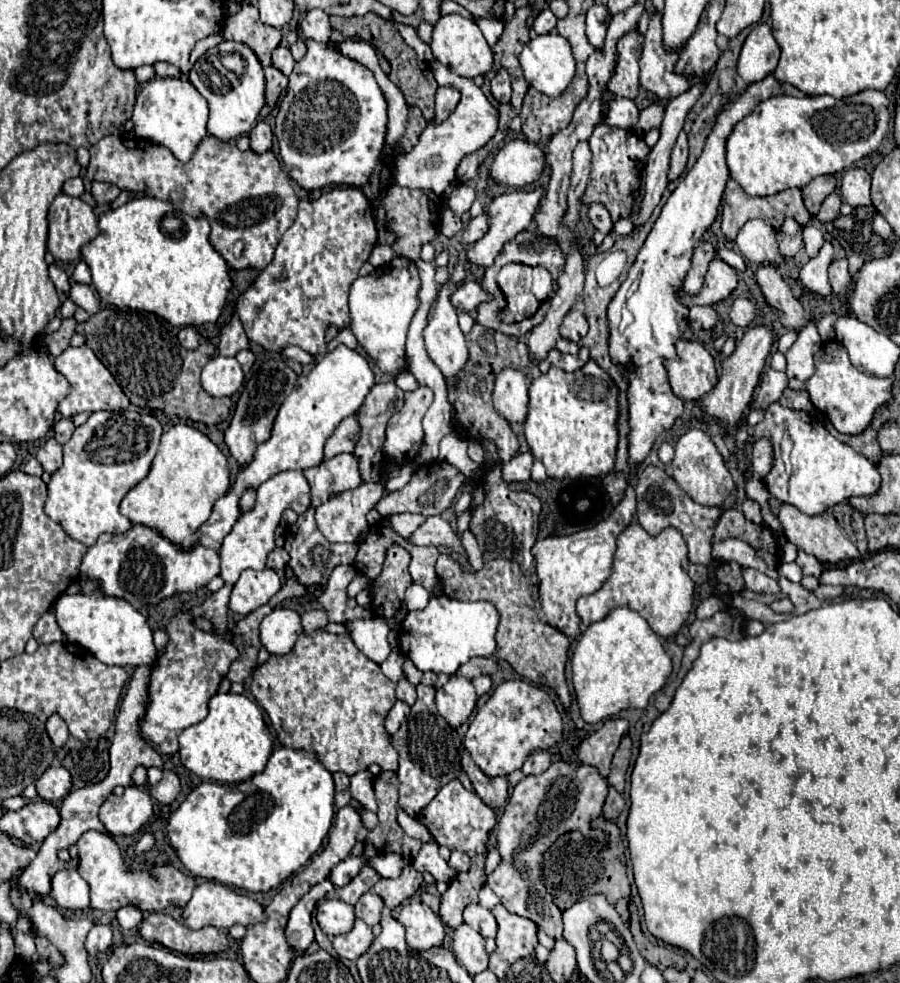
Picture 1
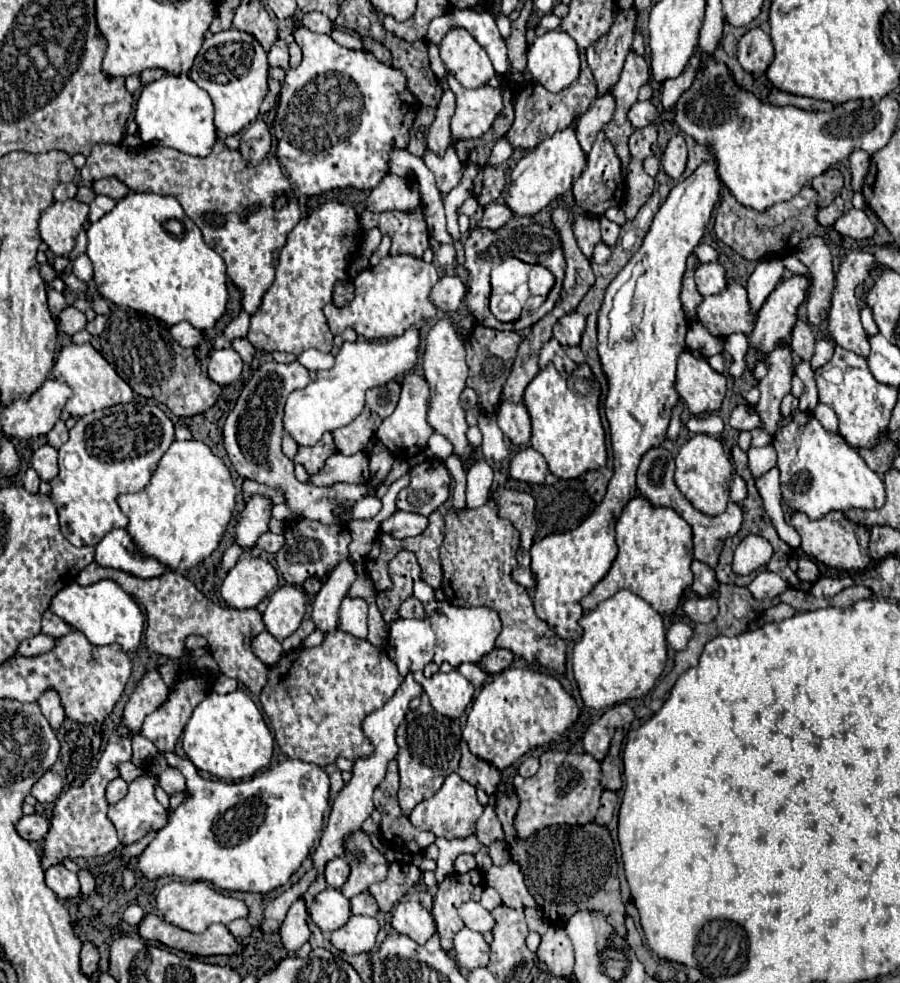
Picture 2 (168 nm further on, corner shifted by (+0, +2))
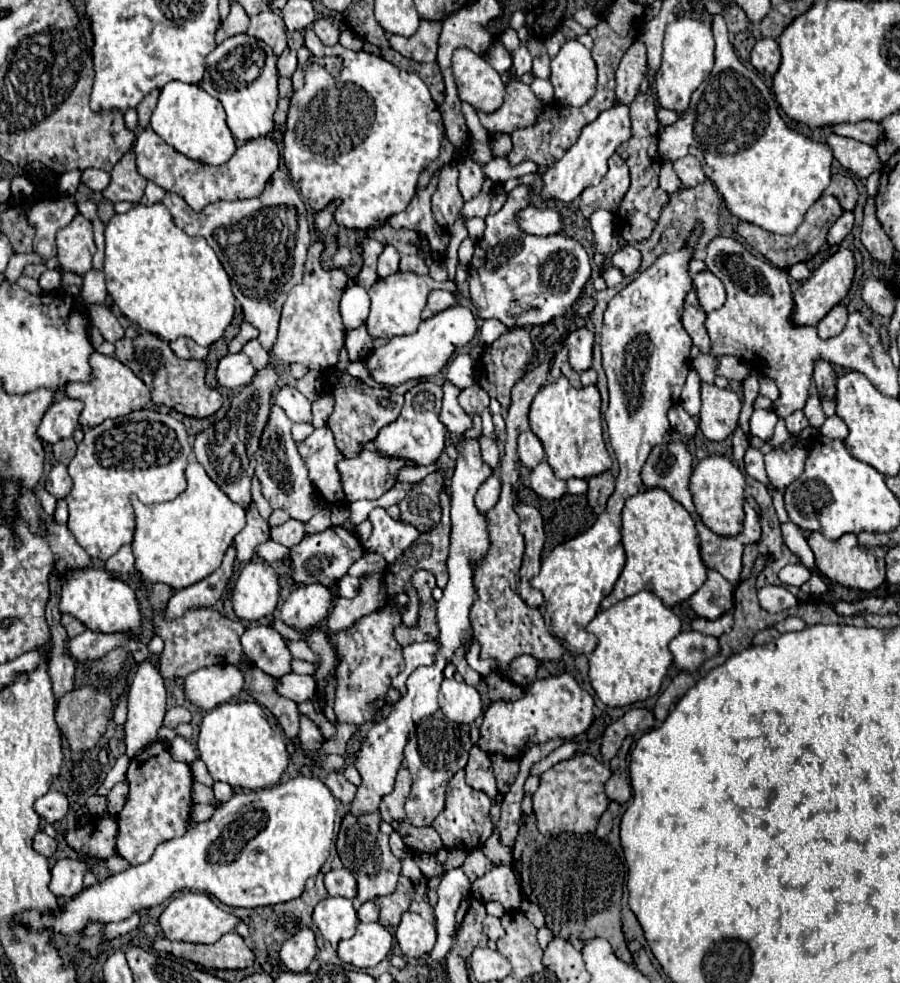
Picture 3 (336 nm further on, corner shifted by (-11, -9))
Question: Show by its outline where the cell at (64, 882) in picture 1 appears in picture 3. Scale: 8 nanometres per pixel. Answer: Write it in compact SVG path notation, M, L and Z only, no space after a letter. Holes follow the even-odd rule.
M58 859L52 867L50 891L56 897L72 899L82 891L82 879L92 869L92 859Z

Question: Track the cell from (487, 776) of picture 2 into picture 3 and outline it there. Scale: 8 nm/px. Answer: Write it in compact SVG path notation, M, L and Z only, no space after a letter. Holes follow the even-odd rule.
M474 745L464 771L466 771L466 783L470 787L484 791L488 797L496 795L496 777L492 773L492 763L486 751Z

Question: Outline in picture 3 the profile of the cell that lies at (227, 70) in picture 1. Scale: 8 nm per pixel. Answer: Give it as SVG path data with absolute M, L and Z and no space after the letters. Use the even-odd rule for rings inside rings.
M240 33L220 43L214 51L208 53L200 87L224 105L228 127L234 139L238 139L240 143L264 137L272 131L272 115L278 103L276 55L266 43L260 43L260 39L250 37L248 33Z

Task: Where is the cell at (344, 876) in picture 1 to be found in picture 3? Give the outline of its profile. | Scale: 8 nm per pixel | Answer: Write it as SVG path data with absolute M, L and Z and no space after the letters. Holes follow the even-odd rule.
M330 869L324 875L324 885L332 897L346 897L346 899L356 897L356 879L346 869Z

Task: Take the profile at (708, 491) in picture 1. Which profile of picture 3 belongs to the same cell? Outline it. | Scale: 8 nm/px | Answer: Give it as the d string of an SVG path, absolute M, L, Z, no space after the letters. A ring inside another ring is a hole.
M706 457L702 459L692 473L690 491L694 497L696 513L700 521L716 535L722 537L736 537L742 531L744 521L744 473L726 457Z

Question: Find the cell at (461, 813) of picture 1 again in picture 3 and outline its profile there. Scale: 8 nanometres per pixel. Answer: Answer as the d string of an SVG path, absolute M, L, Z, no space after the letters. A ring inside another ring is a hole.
M460 769L448 781L448 787L446 787L446 807L434 819L432 827L440 833L442 843L444 843L446 849L466 849L466 851L478 849L478 847L484 845L484 841L492 833L492 823L490 823L490 817L488 817L490 807L492 807L490 797L484 795L484 791L476 791L476 789L468 787L466 781L464 781L464 771Z

